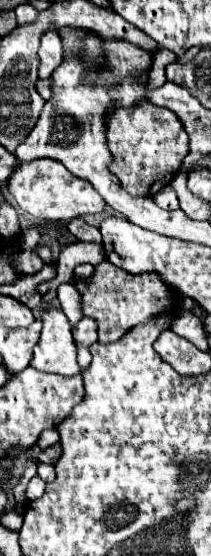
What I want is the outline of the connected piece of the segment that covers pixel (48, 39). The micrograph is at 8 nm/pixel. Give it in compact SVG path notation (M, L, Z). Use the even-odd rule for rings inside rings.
M47 31L41 37L41 47L39 47L39 79L49 79L51 71L59 65L63 55L61 49L61 39L57 31Z

